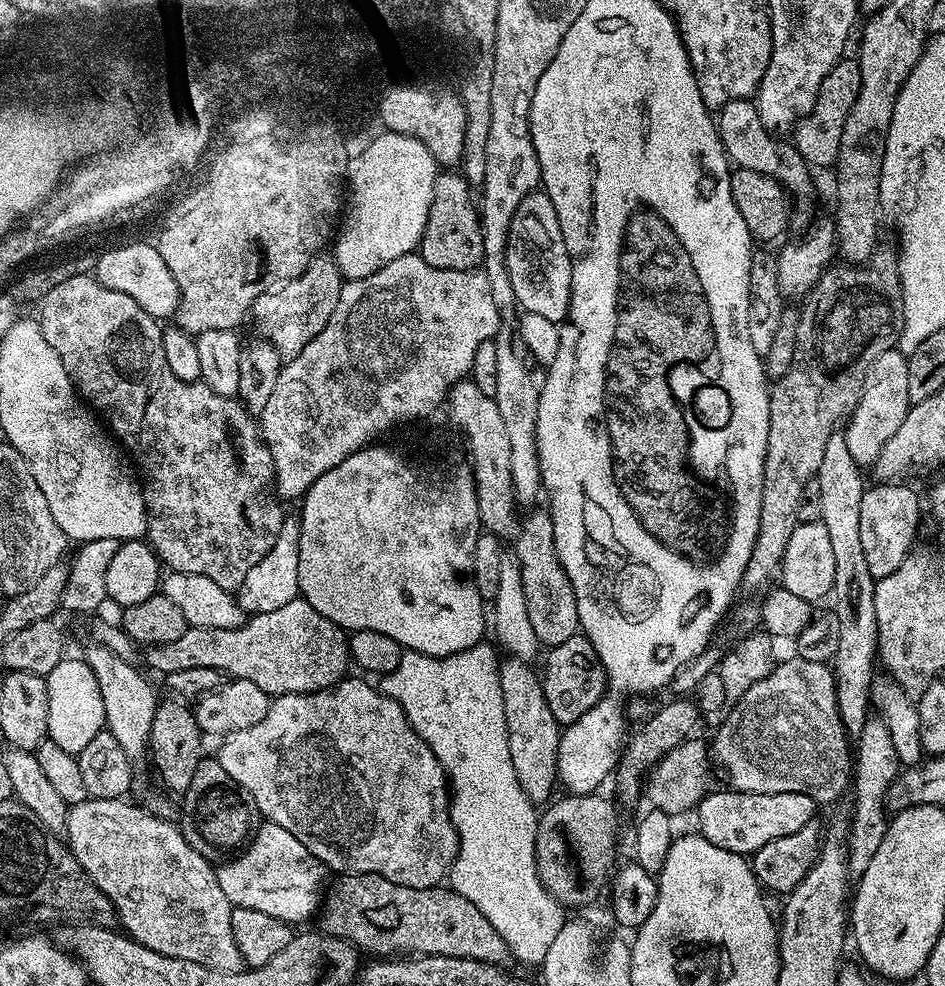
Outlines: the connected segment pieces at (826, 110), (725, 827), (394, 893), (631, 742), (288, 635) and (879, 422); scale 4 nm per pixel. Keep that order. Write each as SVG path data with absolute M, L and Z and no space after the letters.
M841 58L826 74L822 86L816 95L816 101L811 110L797 120L794 131L791 133L790 140L795 145L798 154L804 159L805 163L813 169L830 169L837 163L839 150L842 146L842 126L846 126L846 118L858 98L860 89L860 65L855 59Z
M712 790L699 803L698 832L710 842L714 842L714 846L722 846L722 850L741 854L757 852L762 846L766 846L766 842L774 842L774 838L782 838L785 834L794 834L794 830L802 830L802 826L813 823L815 816L812 815L815 814L816 808L818 809L817 801L797 792L754 794L727 791Z
M369 872L344 874L337 880L323 897L319 927L327 935L355 944L357 949L366 948L382 958L391 954L453 956L501 966L510 960L508 944L490 926L490 918L451 887L411 888Z
M672 698L669 704L664 704L636 733L631 733L626 747L623 749L619 764L616 765L614 781L616 792L620 795L619 803L632 804L642 796L642 781L660 759L668 751L677 747L693 735L696 723L700 720L700 712L691 704L688 698Z
M297 598L286 602L286 606L278 610L255 613L236 628L188 628L182 638L165 644L153 644L147 652L149 666L161 674L195 668L218 670L233 680L254 682L254 686L259 686L267 696L275 698L286 694L320 692L323 688L339 684L345 679L347 672L344 671L350 668L348 645L349 637L345 629L314 610L308 600Z
M899 350L882 354L878 357L878 362L870 366L870 374L866 374L858 406L848 417L842 434L856 464L875 465L878 454L882 454L882 446L886 446L886 442L890 442L890 438L898 434L898 426L902 426L910 407L909 379L908 356Z

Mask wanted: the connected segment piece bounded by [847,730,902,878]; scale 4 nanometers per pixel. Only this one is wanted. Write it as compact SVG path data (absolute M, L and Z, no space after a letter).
M880 730L880 732L872 732L869 734L869 736L864 736L861 738L860 752L858 748L858 759L854 764L854 792L856 788L856 801L854 801L852 804L852 816L850 815L850 823L848 825L848 871L853 877L858 878L862 873L864 873L866 866L870 866L870 858L874 858L874 850L878 850L878 846L882 846L882 838L886 834L889 821L889 817L887 815L884 816L884 812L886 813L886 797L888 795L888 787L894 782L894 778L896 777L897 772L901 771L901 768L902 765L896 755L896 747L894 746L892 739L889 739L887 731Z

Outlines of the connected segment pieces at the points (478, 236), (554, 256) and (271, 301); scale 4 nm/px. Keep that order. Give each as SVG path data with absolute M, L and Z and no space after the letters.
M444 170L437 175L429 216L418 247L418 255L430 266L451 273L454 270L471 272L483 265L484 239L480 229L480 214L477 201L472 201L471 191L473 189L459 171Z
M542 190L530 193L518 206L512 219L508 245L504 248L504 265L514 286L514 298L524 312L533 312L559 325L568 319L572 297L572 261L566 250L554 202Z
M317 254L306 266L301 276L295 276L292 280L285 280L279 286L263 292L254 302L250 313L251 323L256 323L256 328L261 337L272 344L277 354L285 361L291 362L318 334L322 334L322 326L330 322L330 314L334 314L334 306L338 306L338 294L342 290L345 281L342 279L335 259L331 255Z

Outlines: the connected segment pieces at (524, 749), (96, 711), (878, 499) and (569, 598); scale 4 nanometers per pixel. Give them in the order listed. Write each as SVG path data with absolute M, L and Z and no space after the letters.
M509 655L501 659L500 681L502 682L502 702L506 710L506 730L508 731L508 741L510 742L510 758L514 762L514 774L518 774L518 782L522 790L534 802L548 802L553 799L552 791L558 788L558 752L560 746L560 734L562 726L550 714L550 706L546 706L546 694L541 677L532 669L533 665L527 660L520 660L516 656Z
M65 658L58 662L58 666L54 666L54 670L50 670L46 679L50 702L48 739L58 742L62 750L79 754L82 750L86 750L92 739L106 728L98 678L94 678L94 670L90 670L87 659Z
M878 482L865 487L862 494L862 554L866 554L866 566L870 566L872 579L878 581L894 573L908 552L917 543L916 531L920 528L920 496L904 482Z
M529 511L529 516L517 526L511 547L521 564L522 587L534 633L541 645L553 648L581 631L578 602L574 598L574 586L570 586L570 578L566 578L566 570L562 570L562 562L558 558L551 515L547 511L534 511Z

